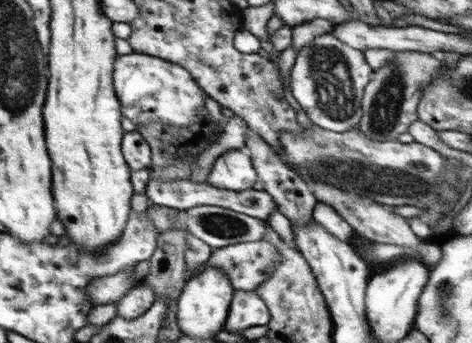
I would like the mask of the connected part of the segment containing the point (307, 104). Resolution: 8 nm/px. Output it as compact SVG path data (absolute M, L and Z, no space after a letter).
M331 32L318 34L302 50L297 51L290 75L291 91L310 120L334 132L356 128L362 118L360 100L373 74L365 54L356 50Z

